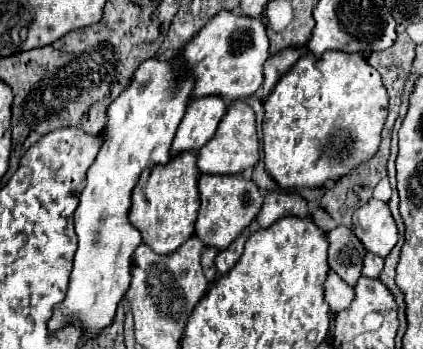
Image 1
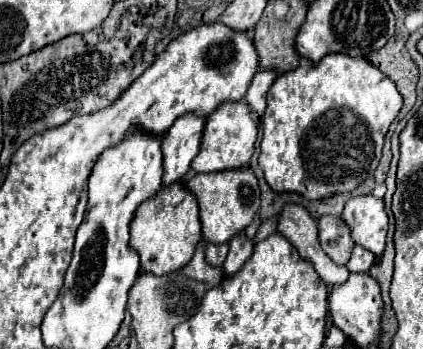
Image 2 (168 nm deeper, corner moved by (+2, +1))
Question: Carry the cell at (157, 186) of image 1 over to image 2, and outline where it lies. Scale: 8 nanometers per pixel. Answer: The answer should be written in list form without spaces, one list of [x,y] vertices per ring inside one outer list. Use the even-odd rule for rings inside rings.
[[[180,181],[172,185],[162,185],[152,199],[146,199],[146,203],[136,209],[136,215],[130,223],[130,245],[138,251],[142,269],[154,275],[166,275],[184,267],[194,255],[194,247],[198,241],[198,201]]]

